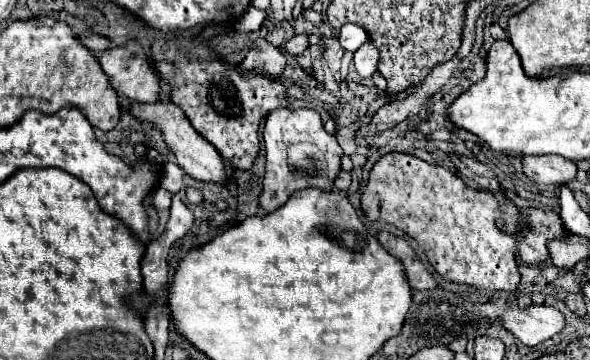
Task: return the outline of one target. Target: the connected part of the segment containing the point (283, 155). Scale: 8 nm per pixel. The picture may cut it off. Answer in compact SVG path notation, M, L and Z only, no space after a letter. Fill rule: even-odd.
M279 108L273 110L265 120L265 180L263 180L263 192L259 196L259 206L265 212L275 212L285 200L295 192L309 186L321 188L329 192L333 188L333 180L341 172L341 156L343 150L335 136L327 134L321 122L319 112L315 110L289 110ZM293 144L303 144L303 150L291 150Z

